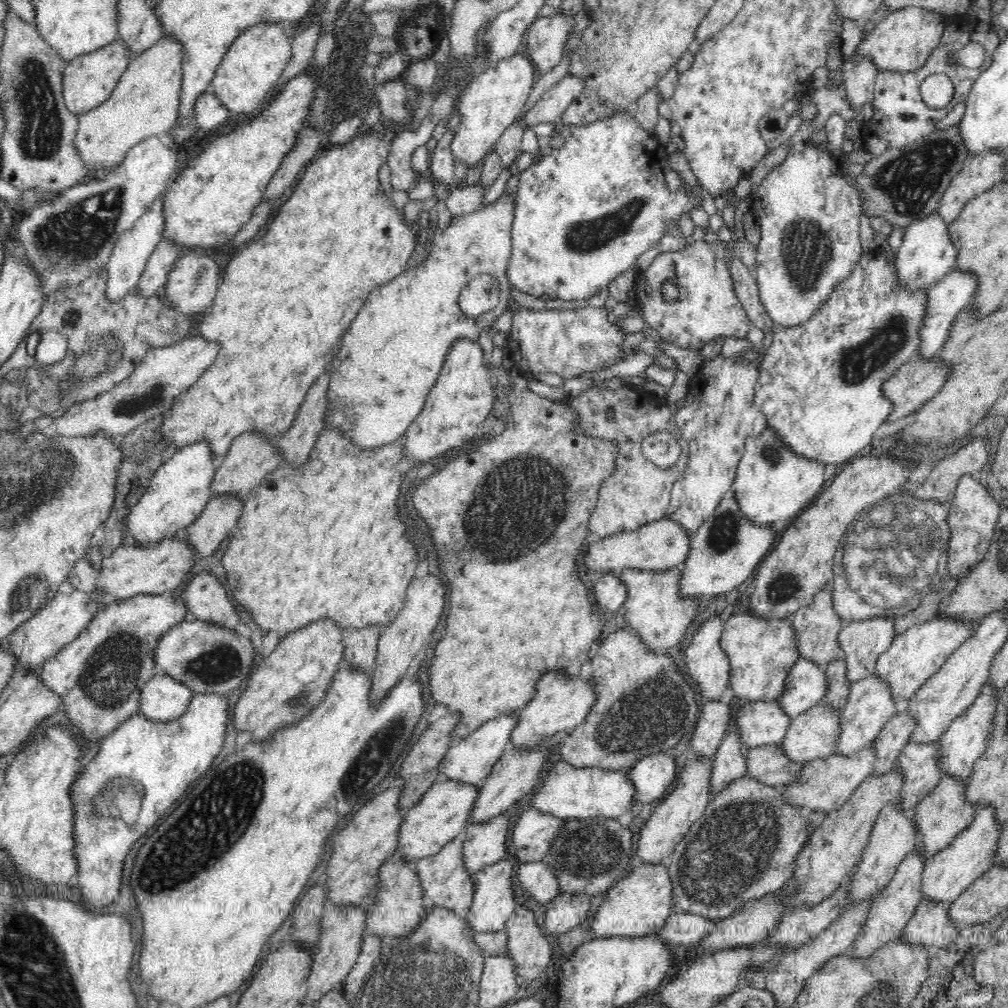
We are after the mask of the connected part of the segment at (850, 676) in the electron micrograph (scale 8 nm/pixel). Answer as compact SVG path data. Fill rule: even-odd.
M881 615L845 622L839 632L839 646L847 666L847 680L853 683L875 673L878 657L890 648L895 636L895 620Z

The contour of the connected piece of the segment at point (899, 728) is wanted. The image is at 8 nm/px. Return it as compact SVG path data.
M903 713L886 723L878 733L875 744L875 772L888 772L899 760L909 734L917 725L917 717Z

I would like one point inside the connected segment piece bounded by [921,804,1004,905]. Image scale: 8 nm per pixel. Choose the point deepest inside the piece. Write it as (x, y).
(951, 871)

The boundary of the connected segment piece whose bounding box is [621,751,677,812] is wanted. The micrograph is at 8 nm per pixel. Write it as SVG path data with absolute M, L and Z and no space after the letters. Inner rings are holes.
M668 751L642 757L632 768L621 770L637 790L631 800L631 812L666 794L676 778L676 765L676 759Z

